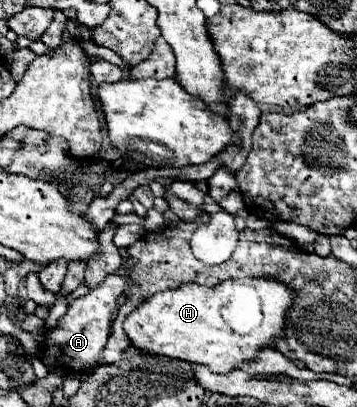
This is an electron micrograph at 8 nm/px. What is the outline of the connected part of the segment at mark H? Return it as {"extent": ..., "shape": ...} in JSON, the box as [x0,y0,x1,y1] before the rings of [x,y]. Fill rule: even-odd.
{"extent":[122,277,294,373],"shape":[[[268,277],[228,279],[216,287],[184,283],[178,289],[154,293],[152,297],[144,299],[130,315],[126,315],[122,327],[130,343],[142,353],[166,355],[188,363],[200,363],[210,367],[210,371],[226,373],[226,371],[234,371],[238,363],[252,361],[258,351],[262,351],[272,343],[274,337],[282,335],[286,313],[288,307],[292,305],[292,299],[294,299],[292,289]]]}

